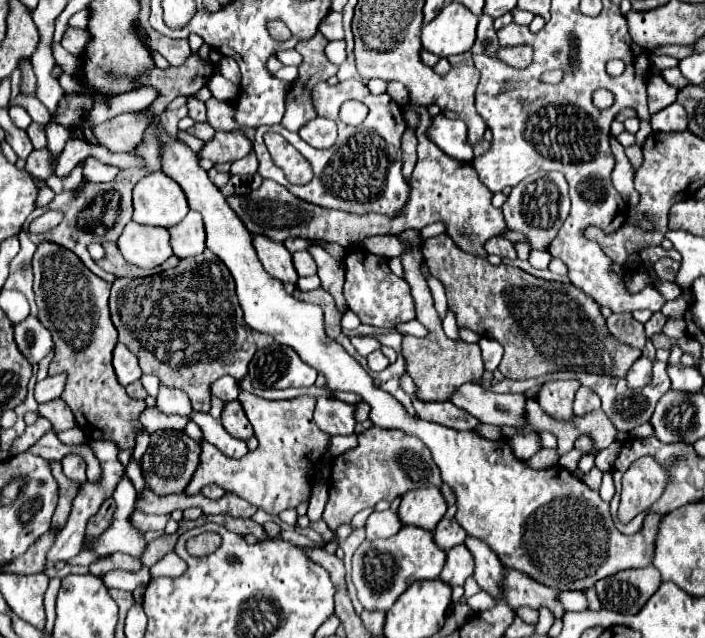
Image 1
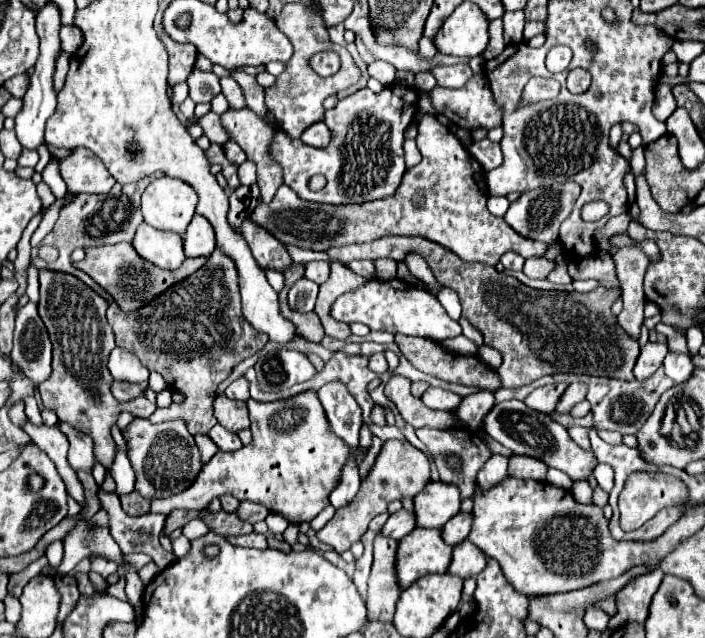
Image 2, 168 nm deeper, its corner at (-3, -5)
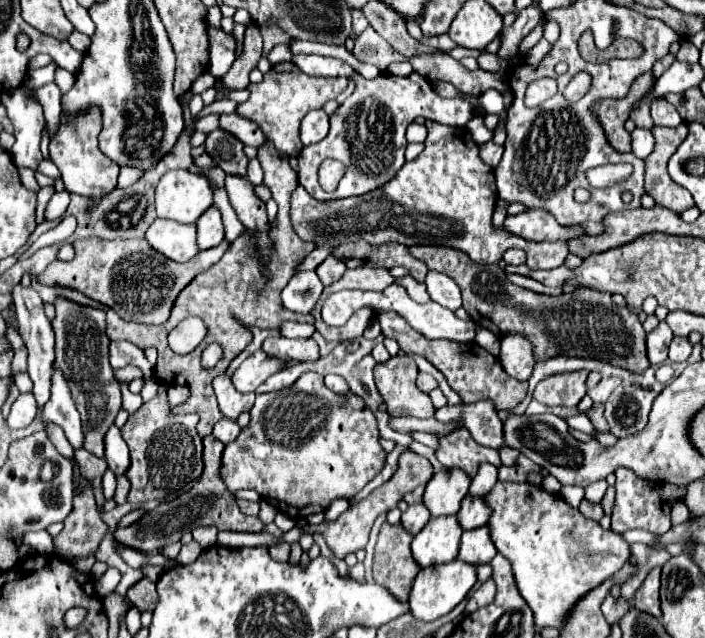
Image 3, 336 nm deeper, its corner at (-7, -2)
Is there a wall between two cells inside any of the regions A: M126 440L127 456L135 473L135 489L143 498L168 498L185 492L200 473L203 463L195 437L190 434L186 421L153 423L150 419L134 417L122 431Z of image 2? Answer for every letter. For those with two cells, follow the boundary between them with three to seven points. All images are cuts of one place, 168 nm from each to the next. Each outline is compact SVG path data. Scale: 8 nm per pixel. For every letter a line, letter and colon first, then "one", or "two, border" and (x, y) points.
A: one

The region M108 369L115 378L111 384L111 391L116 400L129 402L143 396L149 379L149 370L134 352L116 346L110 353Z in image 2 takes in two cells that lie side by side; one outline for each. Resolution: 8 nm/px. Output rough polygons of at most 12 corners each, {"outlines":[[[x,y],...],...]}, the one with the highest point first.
{"outlines":[[[116,346],[108,369],[115,380],[147,383],[149,370],[134,352]],[[113,380],[111,391],[120,402],[143,396],[147,383]]]}

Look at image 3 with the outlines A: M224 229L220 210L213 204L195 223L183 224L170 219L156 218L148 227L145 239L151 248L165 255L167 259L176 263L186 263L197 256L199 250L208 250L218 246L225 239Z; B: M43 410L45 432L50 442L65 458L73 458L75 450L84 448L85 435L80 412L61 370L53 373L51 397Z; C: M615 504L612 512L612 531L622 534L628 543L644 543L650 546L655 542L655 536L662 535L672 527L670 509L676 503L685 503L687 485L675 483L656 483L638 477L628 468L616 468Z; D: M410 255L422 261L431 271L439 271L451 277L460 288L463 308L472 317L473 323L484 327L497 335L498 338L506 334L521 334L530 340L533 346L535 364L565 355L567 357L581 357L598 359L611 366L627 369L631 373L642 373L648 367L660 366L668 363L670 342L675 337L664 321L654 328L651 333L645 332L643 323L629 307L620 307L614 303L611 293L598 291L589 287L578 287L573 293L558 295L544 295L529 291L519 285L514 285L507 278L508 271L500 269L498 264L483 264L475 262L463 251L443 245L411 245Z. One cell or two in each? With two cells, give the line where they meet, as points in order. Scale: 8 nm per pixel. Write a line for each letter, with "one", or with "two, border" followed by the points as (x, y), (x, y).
A: two, border (195, 223), (195, 241), (198, 250)
B: two, border (46, 422), (56, 423), (62, 429), (65, 439), (74, 450)
C: two, border (621, 533), (626, 530), (639, 528), (655, 535)
D: two, border (647, 334), (646, 356), (651, 365)

